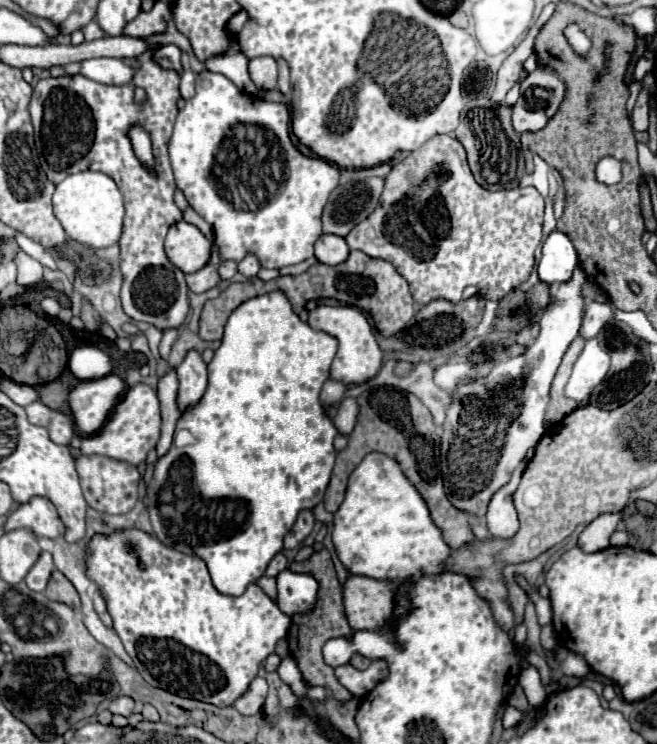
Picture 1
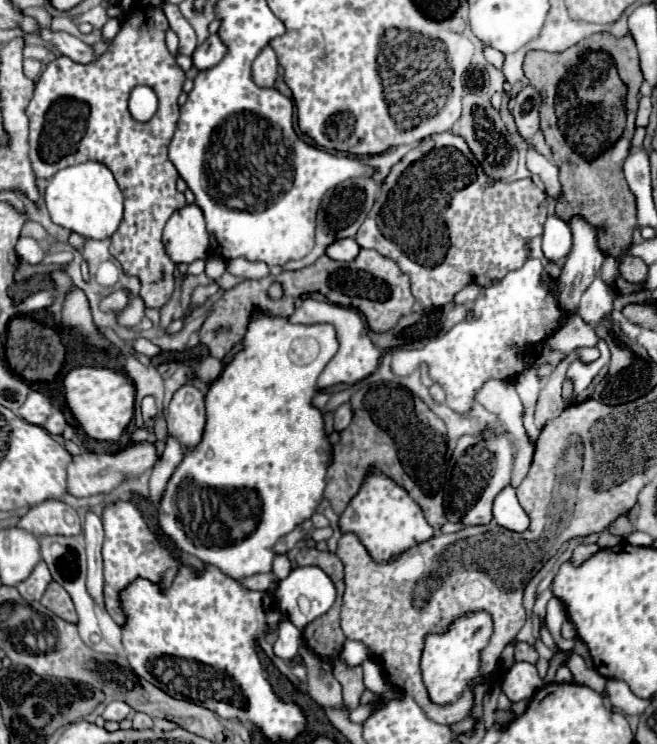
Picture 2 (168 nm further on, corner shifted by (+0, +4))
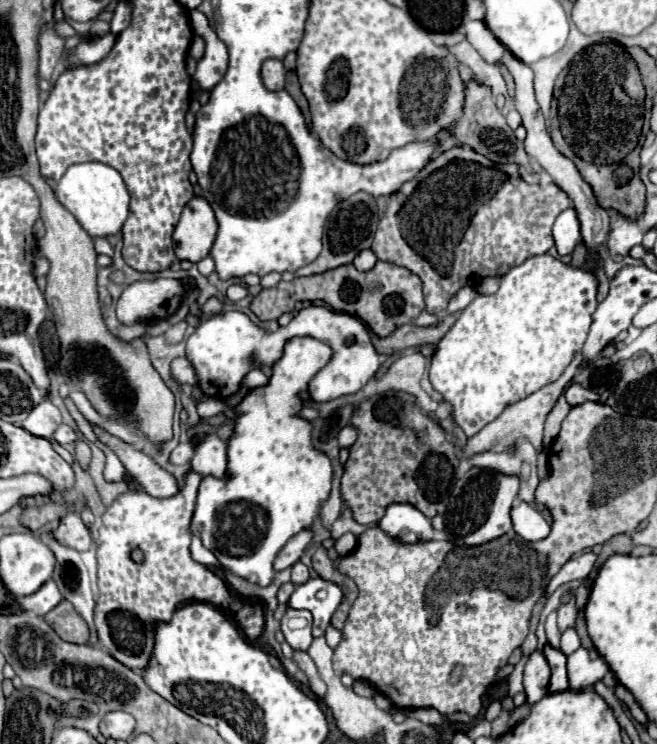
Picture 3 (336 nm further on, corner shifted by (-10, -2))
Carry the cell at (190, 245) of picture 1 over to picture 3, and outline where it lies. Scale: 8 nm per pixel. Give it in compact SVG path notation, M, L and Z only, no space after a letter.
M192 197L180 215L174 229L174 251L178 259L192 263L208 257L216 239L218 223L210 203L204 197Z

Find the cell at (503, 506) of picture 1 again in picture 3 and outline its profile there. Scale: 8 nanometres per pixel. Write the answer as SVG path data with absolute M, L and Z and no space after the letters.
M518 501L514 505L512 523L514 523L514 531L526 541L540 541L550 533L550 525L542 517L542 513L524 501Z

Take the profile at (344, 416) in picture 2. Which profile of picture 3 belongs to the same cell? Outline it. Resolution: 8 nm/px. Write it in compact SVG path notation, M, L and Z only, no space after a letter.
M348 425L348 427L344 427L342 431L340 431L340 435L338 435L338 445L340 445L340 449L342 447L352 447L352 443L356 441L356 429L352 427L352 425Z

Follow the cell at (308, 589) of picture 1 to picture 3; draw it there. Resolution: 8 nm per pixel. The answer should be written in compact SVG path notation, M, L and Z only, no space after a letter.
M310 579L304 585L296 587L288 605L294 609L308 609L314 615L312 635L324 635L330 625L332 613L342 601L342 589L324 579Z

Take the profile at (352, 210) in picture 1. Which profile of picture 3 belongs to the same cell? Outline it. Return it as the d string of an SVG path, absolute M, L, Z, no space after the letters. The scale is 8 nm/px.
M354 193L350 199L342 201L336 205L336 209L330 213L330 219L326 223L326 231L324 231L324 247L322 247L322 255L312 261L310 265L298 269L294 275L296 277L306 277L306 275L316 275L316 273L324 273L330 269L336 269L340 265L348 265L354 261L354 257L362 251L362 249L370 249L374 233L378 227L378 205L376 199L370 193Z

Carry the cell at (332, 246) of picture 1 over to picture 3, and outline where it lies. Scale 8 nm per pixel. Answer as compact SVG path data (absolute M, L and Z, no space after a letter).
M364 249L364 251L360 251L358 253L358 257L354 259L354 267L358 269L358 271L370 271L374 265L376 265L376 255L370 251L370 249Z

